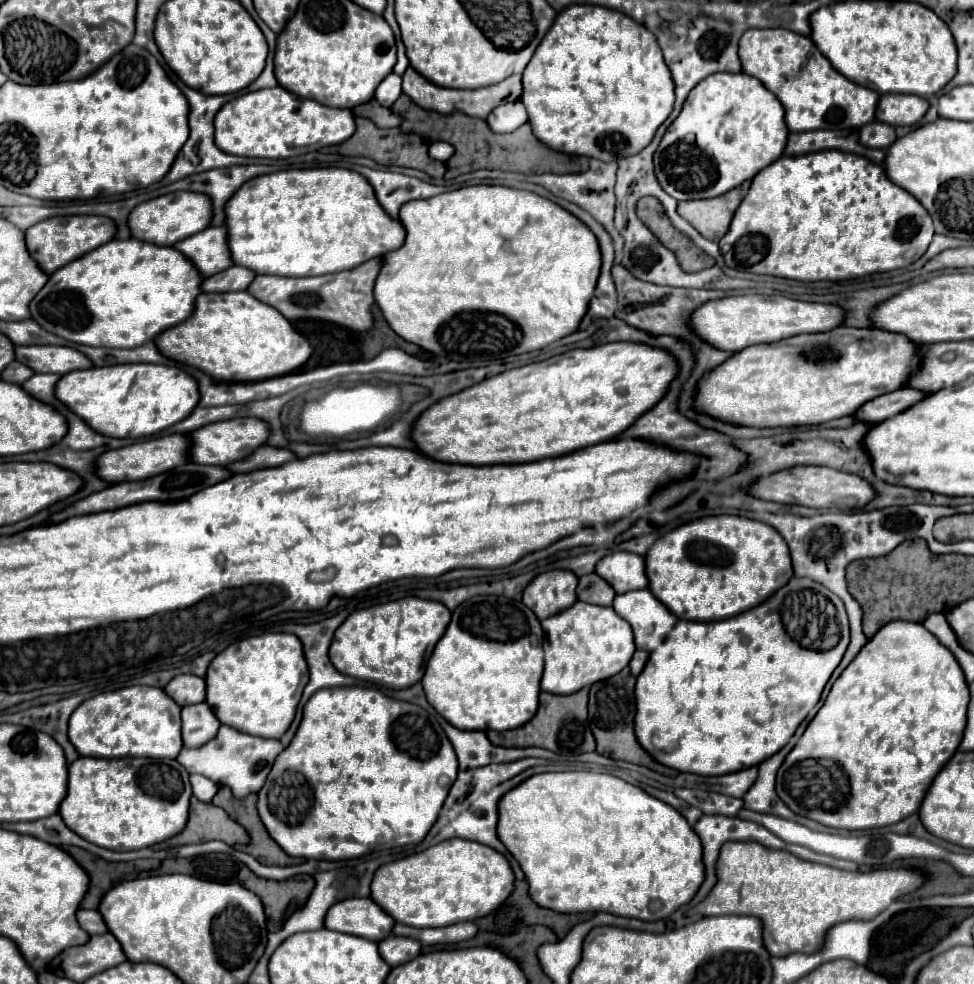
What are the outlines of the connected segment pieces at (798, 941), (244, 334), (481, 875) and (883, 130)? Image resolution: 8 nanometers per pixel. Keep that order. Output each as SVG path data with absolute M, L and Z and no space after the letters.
M726 842L718 858L718 882L704 902L694 906L694 912L702 916L722 916L722 914L746 914L756 916L764 922L764 946L772 956L788 956L794 952L814 954L822 948L824 938L832 926L848 920L876 918L890 902L904 894L918 890L924 884L924 876L908 868L882 868L872 872L844 872L832 866L814 864L792 856L786 850L770 850L758 842Z
M250 292L200 294L194 314L186 322L164 330L154 342L168 358L194 366L224 382L254 382L290 374L312 354L310 342L274 306L260 302Z
M450 838L428 850L384 864L372 880L372 900L396 922L438 928L476 920L496 910L514 890L514 872L504 854L478 842Z
M870 122L860 128L860 142L870 148L890 148L896 140L894 126L884 124L884 122Z

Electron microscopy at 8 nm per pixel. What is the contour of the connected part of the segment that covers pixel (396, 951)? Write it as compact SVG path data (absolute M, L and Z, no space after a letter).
M392 936L386 938L378 944L382 958L390 964L390 966L398 966L402 962L410 962L420 954L420 942L414 942L414 938L406 938L406 936Z

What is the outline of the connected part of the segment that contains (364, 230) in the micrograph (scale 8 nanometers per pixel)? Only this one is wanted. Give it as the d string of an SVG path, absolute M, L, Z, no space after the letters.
M330 166L330 168L304 168L304 170L282 170L282 172L274 172L274 174L266 174L266 176L258 176L250 182L246 182L246 186L242 186L242 190L238 190L238 194L234 194L234 198L230 198L230 202L226 204L226 226L230 228L230 250L232 250L232 258L234 264L246 266L250 270L254 270L256 274L276 274L276 276L322 276L322 274L332 274L332 272L344 272L350 268L356 268L372 258L382 258L384 254L388 254L394 248L400 248L406 240L406 230L402 226L400 220L390 218L382 206L378 206L378 200L374 198L374 188L370 186L370 182L366 182L366 178L362 178L358 172L348 170L348 168L338 168L338 166Z

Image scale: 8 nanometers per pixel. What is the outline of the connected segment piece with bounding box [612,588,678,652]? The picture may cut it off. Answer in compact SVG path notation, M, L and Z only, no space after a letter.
M648 588L616 596L612 608L632 626L636 648L646 652L656 650L678 622L678 618L674 618L674 614L670 614Z

